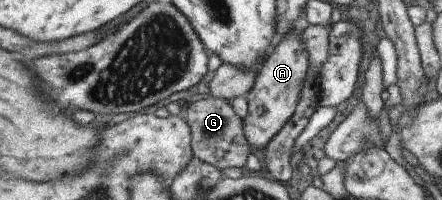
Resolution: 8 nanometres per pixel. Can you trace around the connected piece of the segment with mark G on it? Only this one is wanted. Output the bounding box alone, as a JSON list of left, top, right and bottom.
[183,95,250,172]

